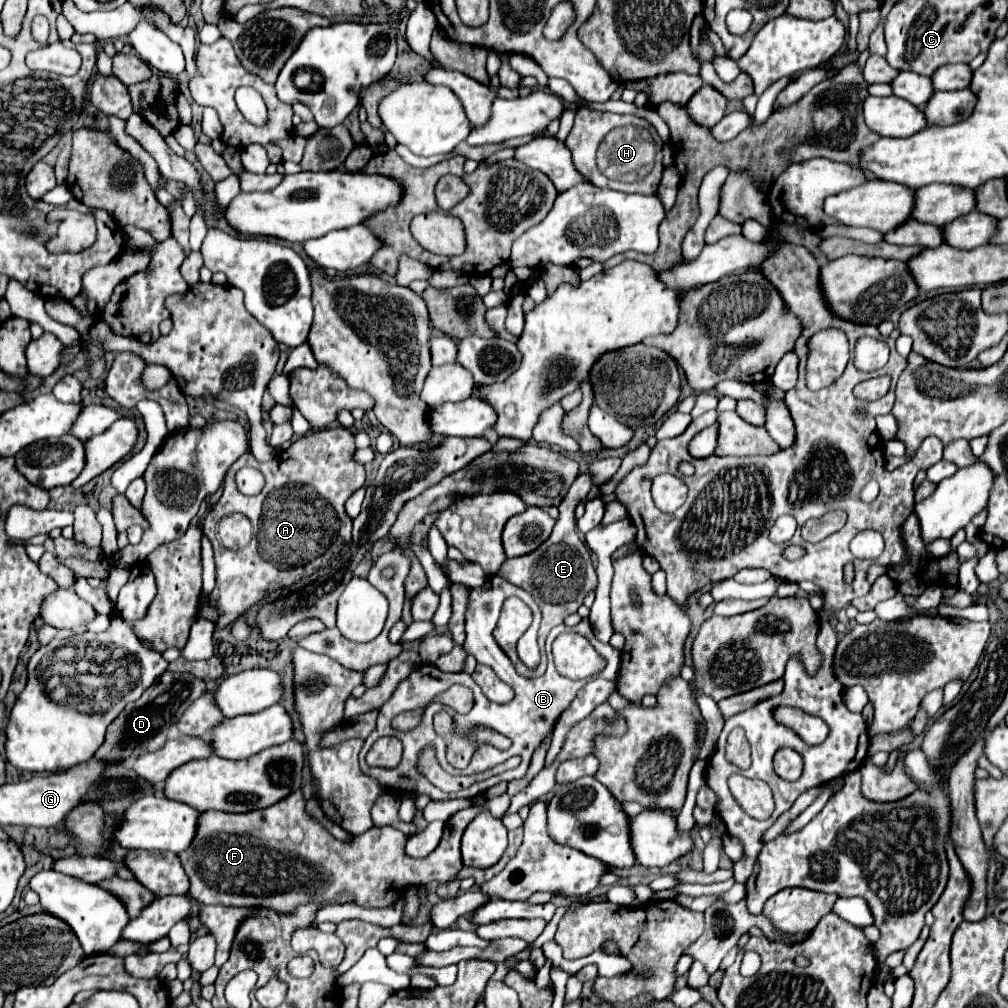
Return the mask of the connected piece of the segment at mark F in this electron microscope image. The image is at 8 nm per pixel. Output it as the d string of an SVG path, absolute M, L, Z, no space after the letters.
M302 791L292 793L286 801L278 801L266 809L250 813L224 813L224 811L206 811L198 817L198 833L190 843L186 853L180 853L182 867L190 879L190 897L204 905L234 905L234 907L268 907L276 911L292 911L302 903L310 901L330 901L336 899L342 891L350 891L356 897L360 907L388 907L410 883L430 883L440 881L448 883L462 869L460 857L460 837L466 825L480 813L480 807L466 807L454 813L444 827L444 837L436 851L426 857L426 861L416 861L404 855L404 835L400 829L372 827L366 833L354 837L352 843L342 843L332 837L314 817L306 813L306 799Z

